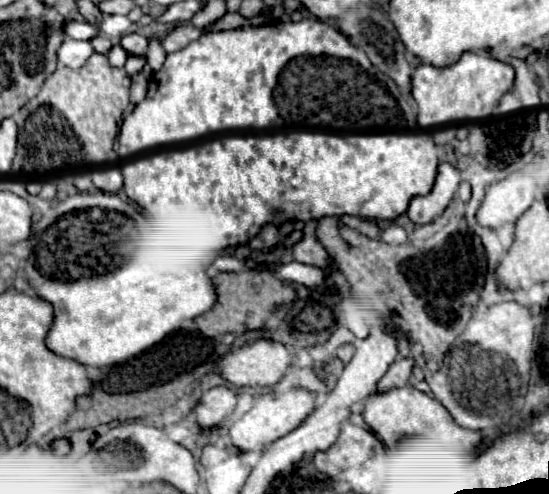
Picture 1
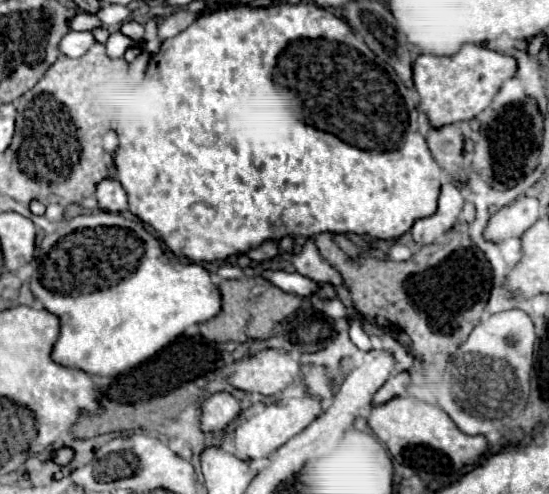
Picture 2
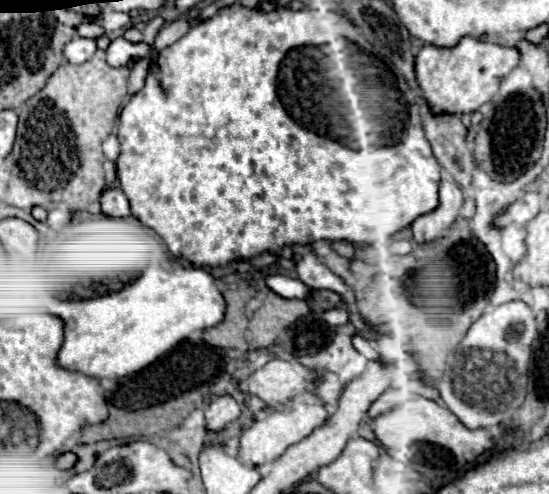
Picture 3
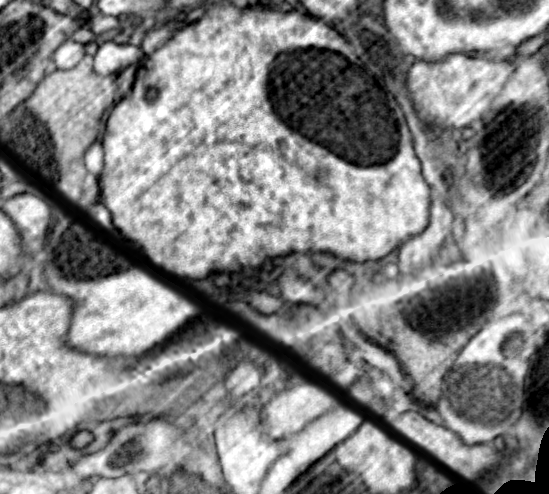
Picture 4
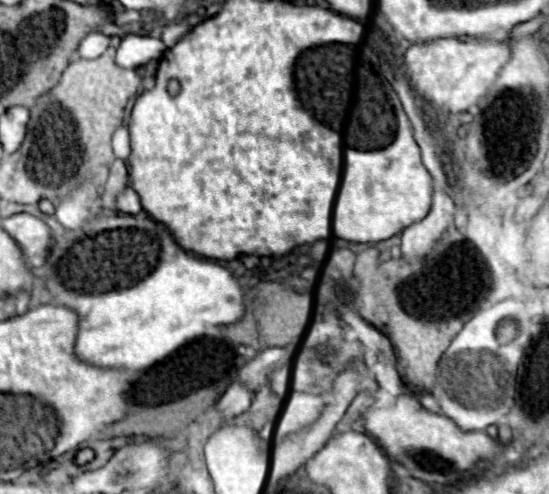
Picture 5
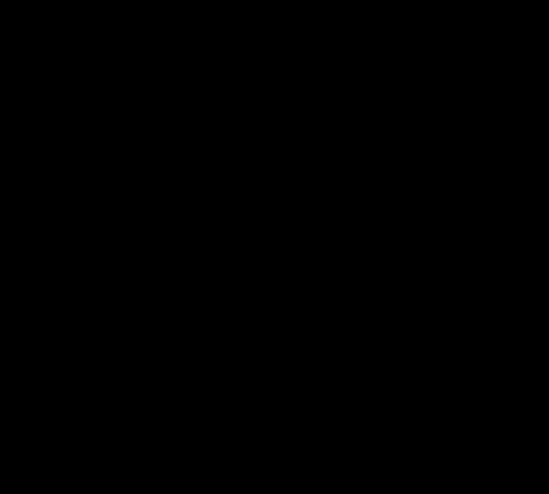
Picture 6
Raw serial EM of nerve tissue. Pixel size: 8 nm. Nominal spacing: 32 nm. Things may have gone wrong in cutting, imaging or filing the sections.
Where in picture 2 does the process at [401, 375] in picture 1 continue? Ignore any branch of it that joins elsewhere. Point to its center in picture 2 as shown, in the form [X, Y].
[396, 387]

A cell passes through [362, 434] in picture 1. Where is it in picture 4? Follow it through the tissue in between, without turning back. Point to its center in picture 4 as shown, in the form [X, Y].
[382, 453]

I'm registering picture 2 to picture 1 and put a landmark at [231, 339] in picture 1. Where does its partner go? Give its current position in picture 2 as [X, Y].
[232, 345]

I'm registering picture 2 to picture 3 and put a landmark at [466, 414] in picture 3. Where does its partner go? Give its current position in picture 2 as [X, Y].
[467, 420]

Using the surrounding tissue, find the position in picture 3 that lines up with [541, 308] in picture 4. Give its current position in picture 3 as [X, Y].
[543, 293]

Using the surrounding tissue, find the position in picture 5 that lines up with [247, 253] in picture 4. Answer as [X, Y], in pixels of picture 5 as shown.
[275, 239]

